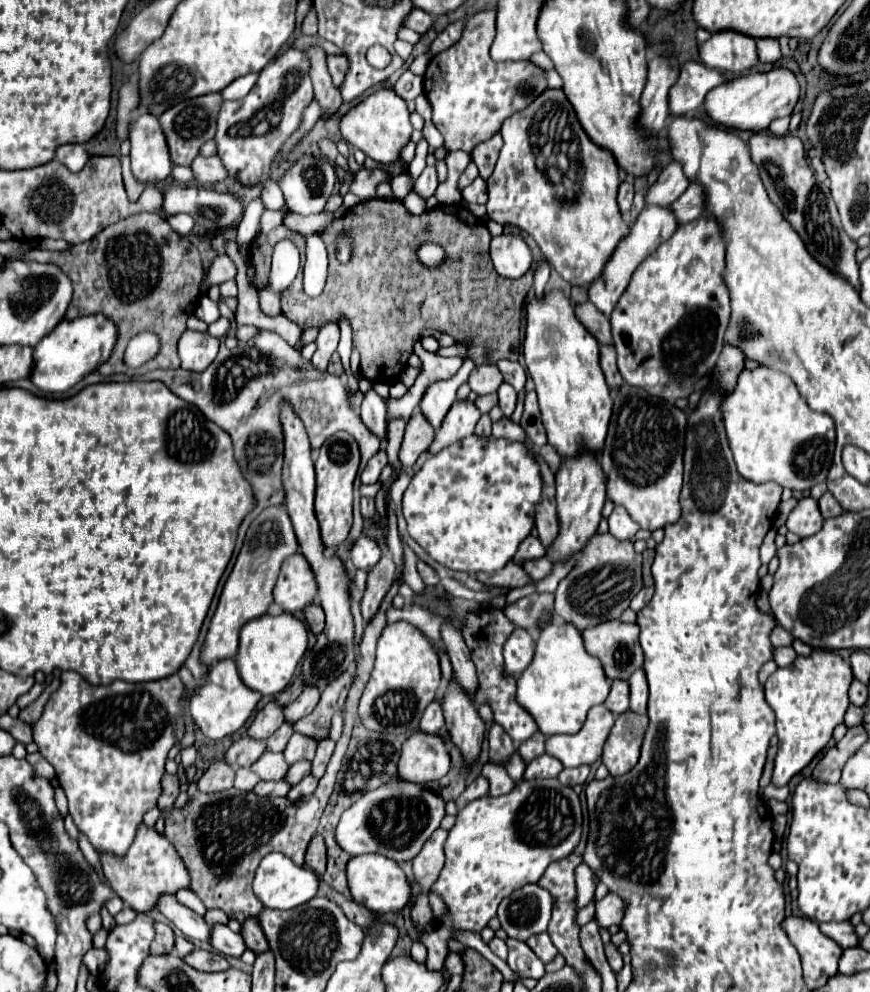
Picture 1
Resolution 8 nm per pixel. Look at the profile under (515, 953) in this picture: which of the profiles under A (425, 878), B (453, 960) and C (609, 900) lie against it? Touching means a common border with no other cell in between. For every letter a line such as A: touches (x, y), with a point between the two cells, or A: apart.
A: apart
B: apart
C: apart

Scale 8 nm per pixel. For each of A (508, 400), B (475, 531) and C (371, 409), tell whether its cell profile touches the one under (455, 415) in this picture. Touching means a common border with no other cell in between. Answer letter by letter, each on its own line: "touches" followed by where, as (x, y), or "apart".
A: apart
B: touches (451, 444)
C: apart

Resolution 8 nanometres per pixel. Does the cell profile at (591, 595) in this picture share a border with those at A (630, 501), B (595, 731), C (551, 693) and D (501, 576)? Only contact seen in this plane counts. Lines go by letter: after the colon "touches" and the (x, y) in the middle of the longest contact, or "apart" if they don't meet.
A: apart
B: apart
C: touches (569, 623)
D: apart

